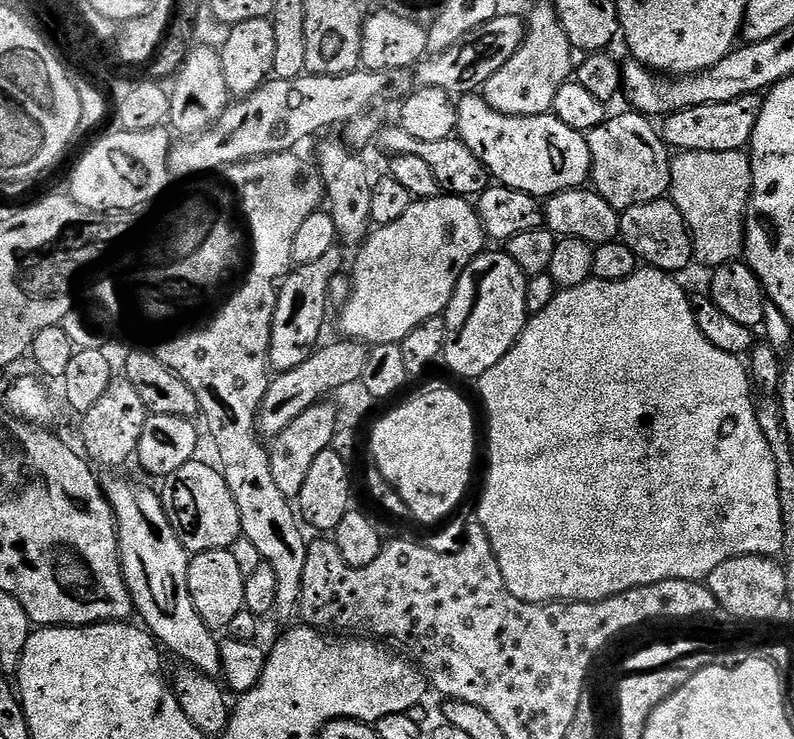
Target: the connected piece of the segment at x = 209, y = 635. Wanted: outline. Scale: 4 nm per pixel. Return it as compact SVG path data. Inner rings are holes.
M104 480L102 491L109 507L112 508L112 517L116 520L116 538L120 551L120 570L124 575L124 582L132 599L135 615L140 615L139 623L151 632L161 649L173 652L187 667L196 668L202 674L213 678L220 676L222 660L220 658L220 640L213 629L202 622L198 610L194 610L194 602L190 598L188 589L188 562L190 553L184 549L182 542L174 534L170 522L164 513L164 507L159 495L138 484L131 484L128 480Z

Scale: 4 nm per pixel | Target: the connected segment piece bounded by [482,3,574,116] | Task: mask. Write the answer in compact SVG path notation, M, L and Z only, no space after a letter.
M551 3L540 4L532 13L527 13L524 41L518 46L514 58L484 83L484 100L489 108L503 116L547 116L554 106L554 94L558 94L560 87L569 83L573 75L572 56L572 43L558 22L555 7Z

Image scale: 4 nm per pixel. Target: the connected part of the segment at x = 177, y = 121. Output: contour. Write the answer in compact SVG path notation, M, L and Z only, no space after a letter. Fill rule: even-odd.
M195 45L170 84L168 120L171 131L180 138L202 134L211 124L218 122L229 103L230 93L226 86L226 74L222 74L219 51L215 47Z

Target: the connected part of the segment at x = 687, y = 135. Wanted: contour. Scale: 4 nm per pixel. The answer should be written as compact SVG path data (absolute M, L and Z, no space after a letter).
M759 95L743 96L734 102L694 106L674 112L663 117L662 139L669 149L676 152L739 152L752 143L761 103Z

